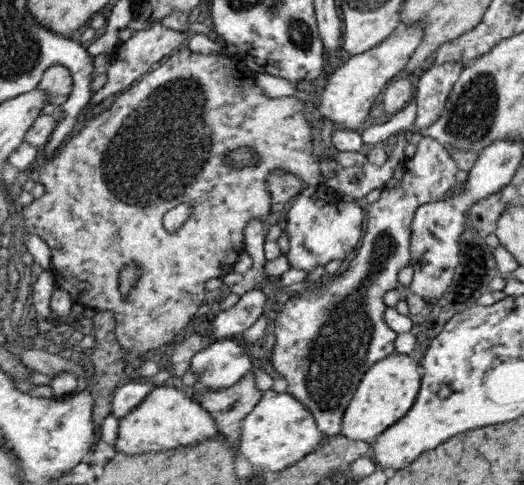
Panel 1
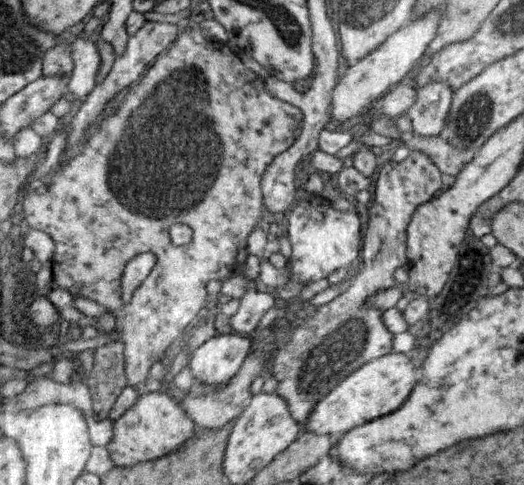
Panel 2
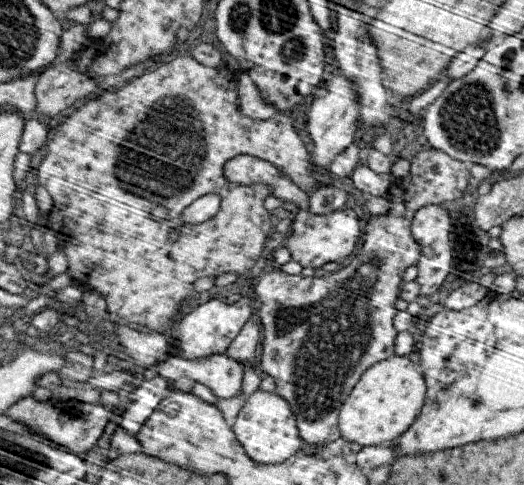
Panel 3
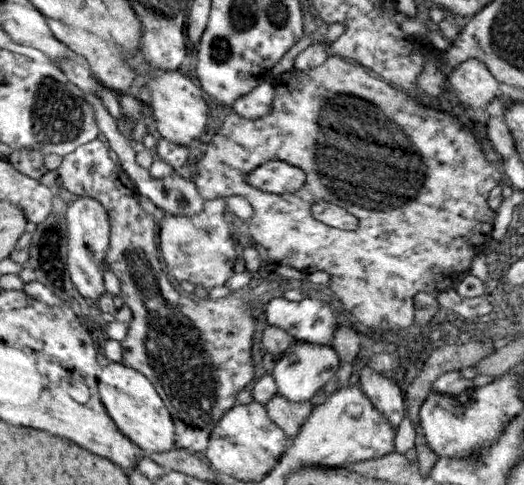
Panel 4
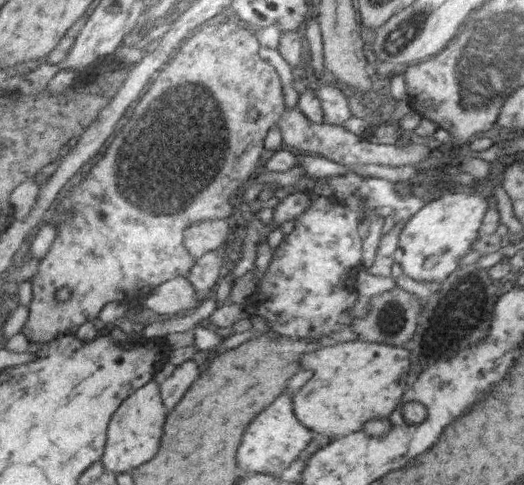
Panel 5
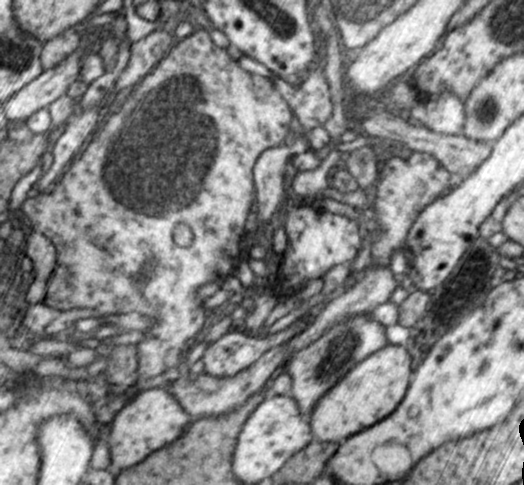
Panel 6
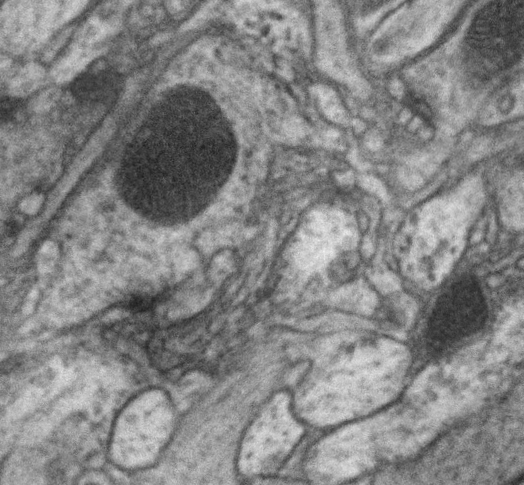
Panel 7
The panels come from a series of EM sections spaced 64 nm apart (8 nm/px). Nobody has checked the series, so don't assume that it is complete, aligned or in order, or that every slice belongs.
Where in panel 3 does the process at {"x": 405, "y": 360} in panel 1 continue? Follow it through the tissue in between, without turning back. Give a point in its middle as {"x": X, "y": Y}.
{"x": 390, "y": 400}

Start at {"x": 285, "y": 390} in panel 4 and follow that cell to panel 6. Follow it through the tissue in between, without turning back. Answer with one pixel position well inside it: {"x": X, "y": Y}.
{"x": 229, "y": 356}

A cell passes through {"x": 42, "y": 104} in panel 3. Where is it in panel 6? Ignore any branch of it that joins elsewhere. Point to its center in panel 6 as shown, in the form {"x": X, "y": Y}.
{"x": 55, "y": 52}

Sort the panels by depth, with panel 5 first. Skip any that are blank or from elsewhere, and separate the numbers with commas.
5, 7, 6, 2, 1, 4, 3

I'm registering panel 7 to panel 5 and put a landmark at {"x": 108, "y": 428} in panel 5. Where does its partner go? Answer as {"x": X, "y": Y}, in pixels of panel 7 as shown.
{"x": 114, "y": 424}

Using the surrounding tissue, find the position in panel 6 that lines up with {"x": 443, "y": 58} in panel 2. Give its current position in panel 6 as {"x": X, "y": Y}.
{"x": 449, "y": 50}

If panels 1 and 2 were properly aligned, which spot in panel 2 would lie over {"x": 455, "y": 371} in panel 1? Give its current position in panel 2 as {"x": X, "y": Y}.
{"x": 456, "y": 374}

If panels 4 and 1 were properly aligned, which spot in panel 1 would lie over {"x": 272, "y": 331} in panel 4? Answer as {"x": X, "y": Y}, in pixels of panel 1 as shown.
{"x": 252, "y": 327}

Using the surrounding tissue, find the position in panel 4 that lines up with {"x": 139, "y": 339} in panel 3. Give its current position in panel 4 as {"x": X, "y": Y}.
{"x": 386, "y": 326}

